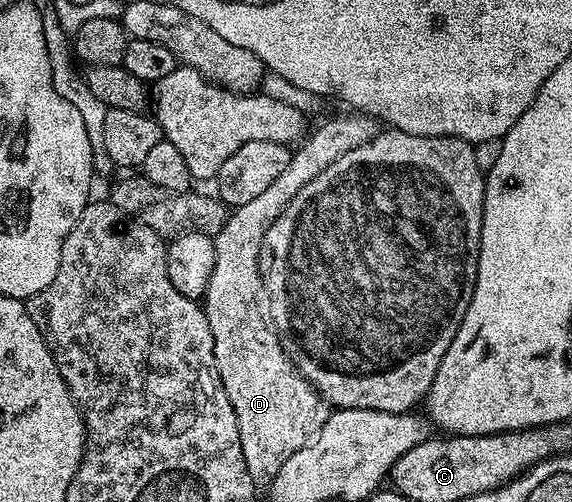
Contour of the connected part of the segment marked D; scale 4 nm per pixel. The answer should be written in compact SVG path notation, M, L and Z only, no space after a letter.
M345 112L349 114L341 114L338 118L329 118L317 131L310 133L308 137L304 139L292 151L287 168L283 168L281 175L269 185L268 188L263 191L259 196L255 196L255 200L250 200L248 204L243 204L242 206L236 207L226 217L223 228L218 234L213 238L213 247L215 248L215 268L211 268L211 280L207 284L205 293L203 295L203 309L205 315L207 316L207 324L211 324L211 336L213 337L213 343L215 344L215 358L216 367L219 368L220 379L223 380L224 391L227 392L228 400L231 401L231 406L236 412L236 422L239 424L240 428L240 443L243 444L243 456L246 461L248 474L251 476L253 482L259 486L265 486L270 483L280 470L281 466L295 454L295 452L303 449L309 443L314 440L319 431L322 430L324 422L328 419L331 410L328 402L318 393L316 389L298 371L295 369L293 362L288 356L286 356L285 349L282 347L280 341L278 341L276 333L268 325L265 326L263 323L257 319L257 298L259 302L259 295L262 293L261 288L261 273L259 272L259 252L261 251L261 241L263 236L267 232L267 228L274 222L274 220L281 215L283 208L289 203L295 196L295 192L299 192L299 188L303 184L307 184L311 180L315 180L315 176L319 176L319 172L323 172L323 168L327 168L327 164L331 164L339 156L343 156L343 152L351 152L351 148L359 148L359 144L367 144L374 138L379 132L379 122L378 119L373 118L369 114L363 114L360 112Z

